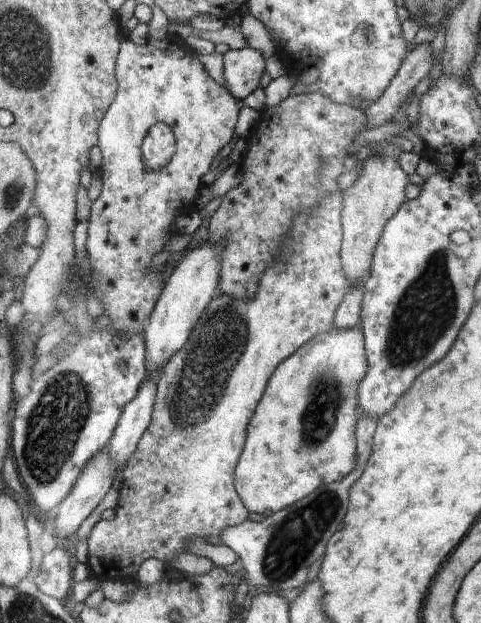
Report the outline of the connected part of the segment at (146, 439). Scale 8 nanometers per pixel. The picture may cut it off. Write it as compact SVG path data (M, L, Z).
M329 194L328 198L323 198L320 201L319 206L313 206L311 210L305 210L299 217L295 217L295 227L293 227L291 238L288 239L287 251L285 251L285 254L281 254L280 258L277 258L276 262L272 263L272 267L265 271L257 294L253 294L252 298L243 299L227 295L218 290L210 305L205 309L205 319L201 319L201 323L197 323L197 331L193 331L193 339L189 339L189 347L181 347L181 355L177 355L177 359L173 359L173 363L169 363L169 367L165 367L165 371L160 371L152 409L152 420L145 433L138 439L137 447L135 451L132 451L131 457L125 465L123 471L124 479L118 489L120 493L119 499L113 509L116 516L112 520L102 519L98 521L94 528L91 529L87 539L88 560L86 565L89 572L98 577L100 583L104 580L135 580L141 563L147 558L156 557L166 564L170 564L178 554L186 551L187 540L191 543L195 538L205 539L209 535L220 537L225 529L247 521L249 513L247 513L245 505L243 505L239 494L236 492L234 479L236 465L243 451L248 432L247 428L250 419L253 417L254 409L257 407L265 391L268 379L275 371L275 368L301 346L307 345L311 339L321 334L327 334L328 331L334 328L336 311L343 303L344 295L350 286L340 256L344 239L342 215L343 199L340 198L339 194Z

